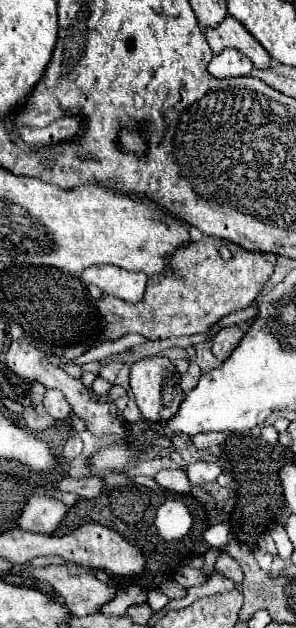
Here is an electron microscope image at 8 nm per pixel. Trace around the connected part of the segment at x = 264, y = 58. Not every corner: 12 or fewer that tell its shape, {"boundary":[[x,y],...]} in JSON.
{"boundary":[[232,16],[206,30],[214,54],[236,48],[254,68],[270,68],[260,42]]}

